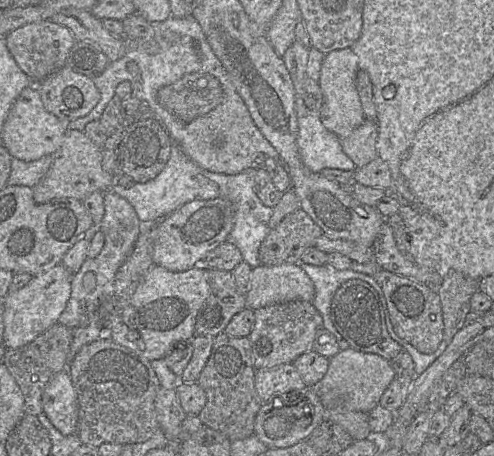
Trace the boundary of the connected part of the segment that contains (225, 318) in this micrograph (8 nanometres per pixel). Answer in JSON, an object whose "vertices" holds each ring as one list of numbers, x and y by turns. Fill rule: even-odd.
{"vertices":[[207,269,210,293,196,318,195,335,214,338,246,306,231,271]]}

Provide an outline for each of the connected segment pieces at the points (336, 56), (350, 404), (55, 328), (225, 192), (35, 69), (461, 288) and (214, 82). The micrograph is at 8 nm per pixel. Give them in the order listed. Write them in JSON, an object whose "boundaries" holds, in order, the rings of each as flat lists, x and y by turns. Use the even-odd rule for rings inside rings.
{"boundaries":[[[350,47,327,53,321,64,318,84,323,95,323,104,319,116,325,128,337,137,347,136,365,120,356,86,358,70,358,57]],[[348,348,329,359,328,370,317,385,316,393,325,409,348,408,369,413,379,405,384,391,395,377,389,361,381,356]],[[57,322,29,344,17,349,6,350,2,362,23,394,26,414,38,416,43,411,42,394,51,378,67,367,67,355,72,338,72,330]],[[172,142,169,159,155,178,145,183,136,182,130,188,115,182,109,190,128,200,141,222,158,222,183,204,193,200,228,199,234,206,235,216,227,241,239,249,244,262,255,268,261,264,259,248,270,231,268,222,274,209,264,205,258,198,254,191,254,174,253,167,234,175,211,172,194,163,177,144]],[[42,20,24,25,7,34,5,38,9,52,20,69,33,83,39,83,63,68,67,56,76,42,68,28,50,20]],[[453,269,443,272,443,280,436,292,443,315,443,345,448,345,465,326,472,295,478,290,478,281]],[[194,72,157,92,161,106,185,123,205,115,223,99,223,89,217,78,209,73]]]}

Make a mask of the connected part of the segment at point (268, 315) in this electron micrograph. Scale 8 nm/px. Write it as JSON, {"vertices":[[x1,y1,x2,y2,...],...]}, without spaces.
{"vertices":[[292,300,271,304,254,310,255,321,248,339,256,370,292,364,300,355,312,350,316,332,323,328,323,320,311,302]]}

